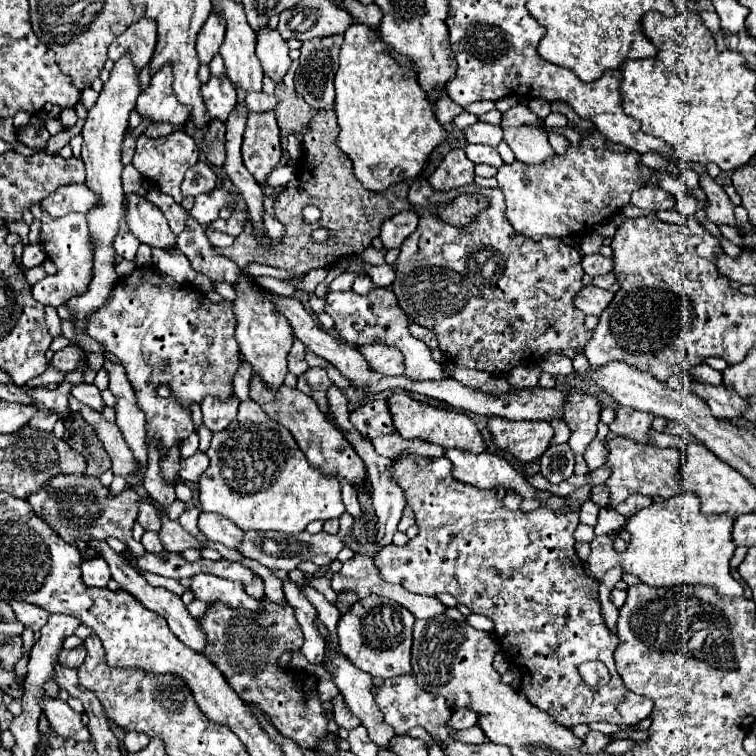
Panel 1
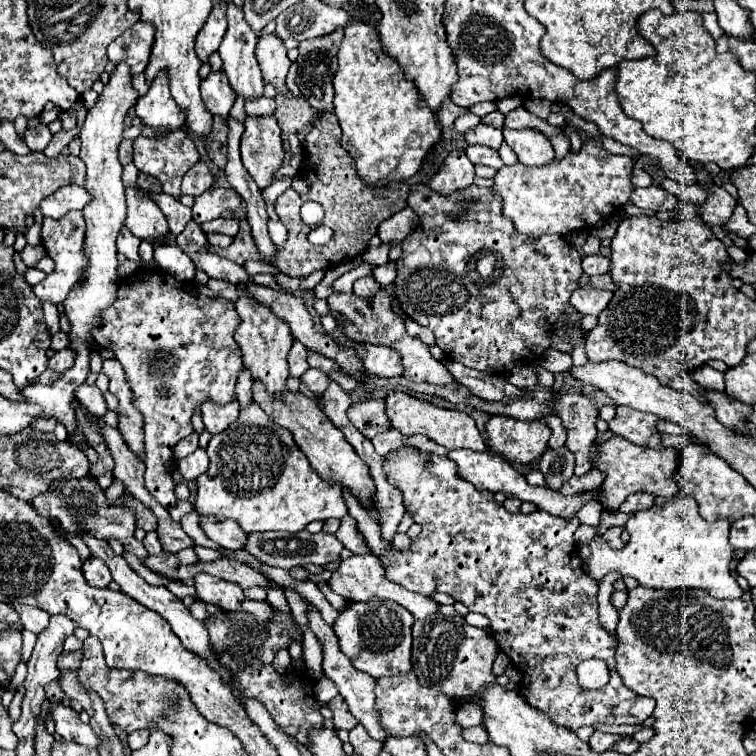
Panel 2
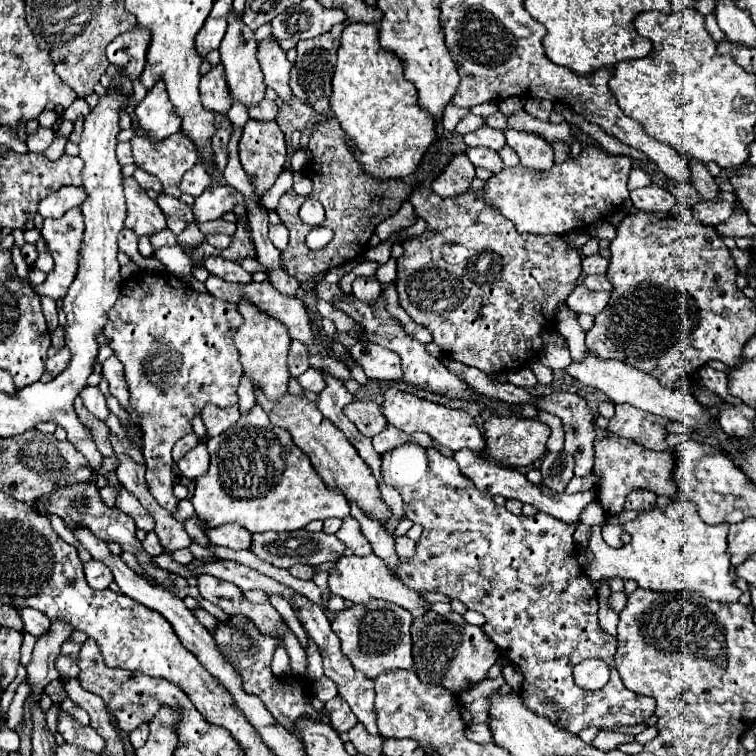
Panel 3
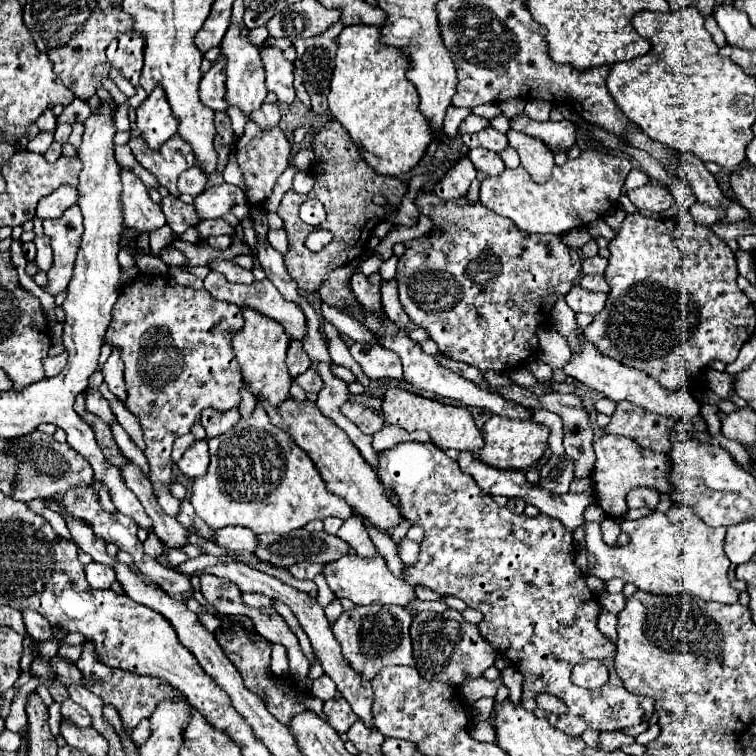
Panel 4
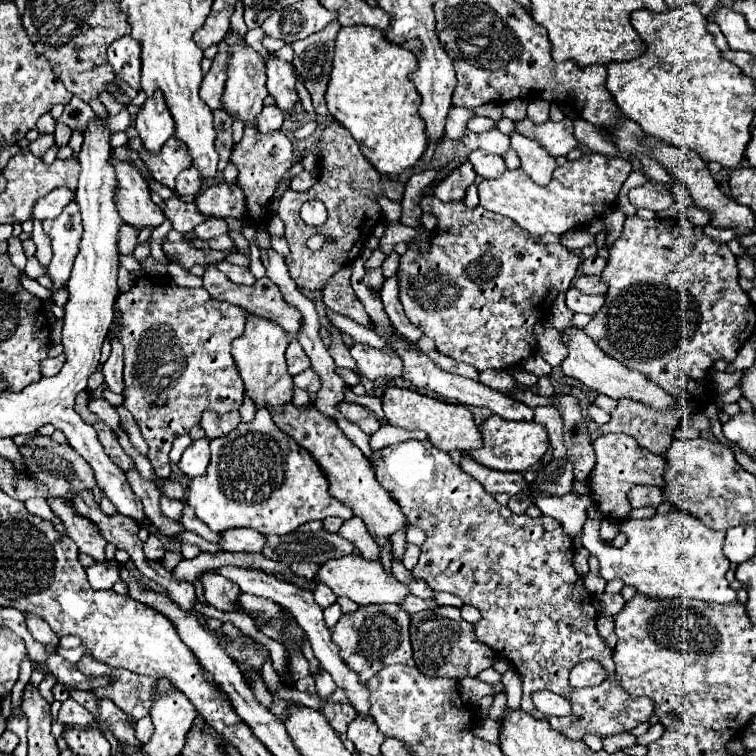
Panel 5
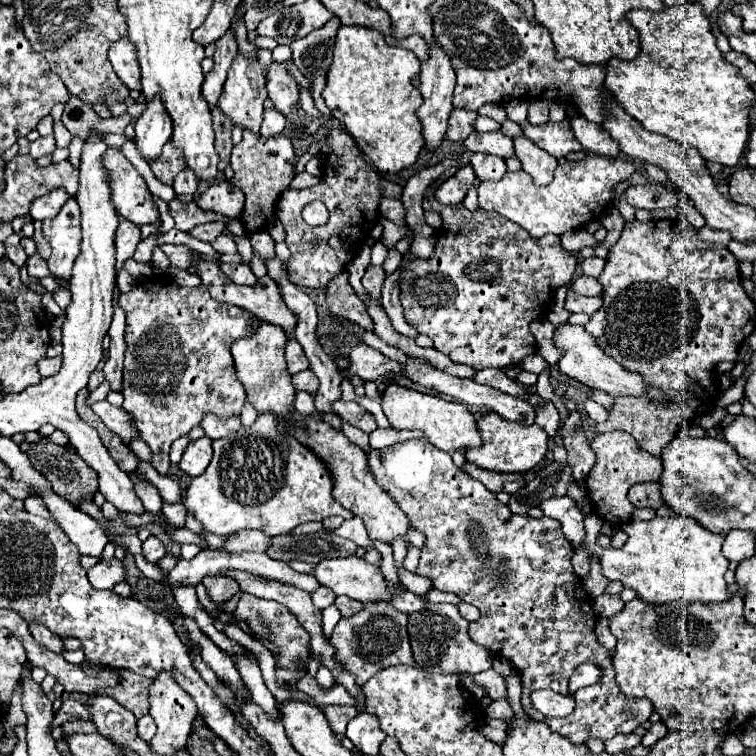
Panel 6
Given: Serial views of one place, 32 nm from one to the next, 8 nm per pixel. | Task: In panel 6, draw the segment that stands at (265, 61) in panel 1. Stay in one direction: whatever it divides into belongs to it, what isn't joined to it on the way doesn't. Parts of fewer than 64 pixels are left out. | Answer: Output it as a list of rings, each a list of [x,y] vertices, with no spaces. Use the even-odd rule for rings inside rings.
[[[272,62],[268,68],[268,96],[274,102],[274,108],[280,110],[288,120],[298,122],[298,84],[296,80],[290,76],[288,68],[284,62]]]

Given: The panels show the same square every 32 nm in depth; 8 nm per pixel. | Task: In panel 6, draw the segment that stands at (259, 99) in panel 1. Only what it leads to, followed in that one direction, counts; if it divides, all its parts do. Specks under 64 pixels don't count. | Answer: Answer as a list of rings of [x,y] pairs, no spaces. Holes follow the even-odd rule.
[[[266,108],[264,110],[264,120],[262,120],[262,126],[260,126],[260,134],[264,138],[268,136],[276,136],[284,130],[284,116],[280,116],[280,112],[276,112],[276,108]]]

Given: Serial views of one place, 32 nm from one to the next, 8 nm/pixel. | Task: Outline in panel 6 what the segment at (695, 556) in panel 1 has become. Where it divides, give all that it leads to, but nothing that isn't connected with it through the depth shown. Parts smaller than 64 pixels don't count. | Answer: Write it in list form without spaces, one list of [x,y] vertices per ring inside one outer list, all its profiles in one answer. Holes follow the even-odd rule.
[[[672,512],[668,518],[654,516],[652,520],[630,520],[622,526],[628,534],[624,548],[602,548],[596,540],[600,536],[602,520],[586,516],[586,546],[600,558],[602,574],[608,580],[620,580],[624,586],[634,588],[646,602],[666,604],[674,600],[700,600],[700,602],[724,602],[734,594],[726,588],[724,572],[728,560],[722,556],[722,534],[706,530],[690,516]]]

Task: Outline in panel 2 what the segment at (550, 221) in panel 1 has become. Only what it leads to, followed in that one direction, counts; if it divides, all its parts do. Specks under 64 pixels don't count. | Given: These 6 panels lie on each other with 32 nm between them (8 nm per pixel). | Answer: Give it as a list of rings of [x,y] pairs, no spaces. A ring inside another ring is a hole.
[[[586,138],[578,152],[570,150],[562,160],[552,160],[552,164],[540,168],[528,168],[520,162],[502,166],[494,176],[494,192],[502,194],[504,216],[512,220],[520,234],[532,238],[542,234],[566,236],[610,218],[630,200],[634,164],[636,156],[610,154],[604,150],[602,140]]]

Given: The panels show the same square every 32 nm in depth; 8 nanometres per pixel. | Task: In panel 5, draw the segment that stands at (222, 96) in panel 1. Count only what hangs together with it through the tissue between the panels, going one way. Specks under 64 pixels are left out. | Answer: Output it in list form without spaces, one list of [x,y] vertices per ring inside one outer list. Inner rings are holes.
[[[224,40],[218,44],[218,50],[220,52],[216,54],[216,58],[212,62],[212,68],[204,74],[204,80],[200,84],[200,98],[212,110],[220,108],[220,96],[224,92],[224,82],[226,82],[226,66],[228,66],[228,60],[230,60],[228,46],[226,46]]]

